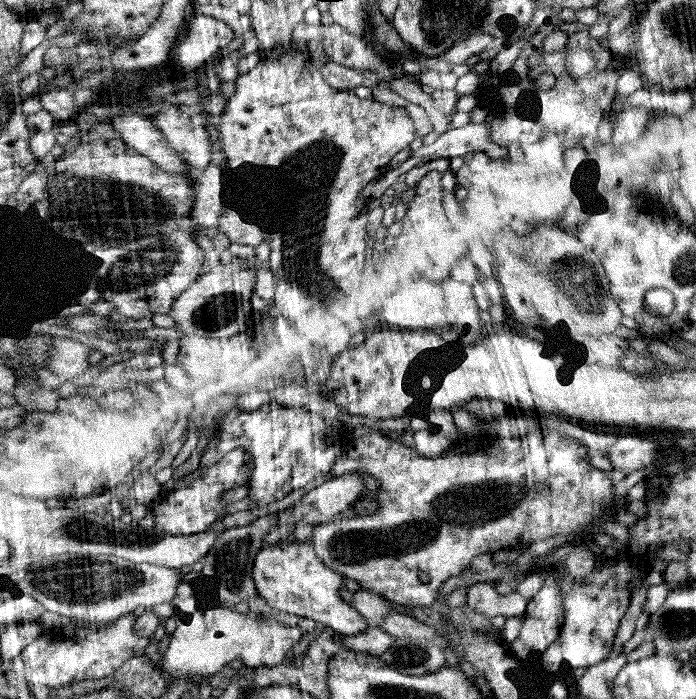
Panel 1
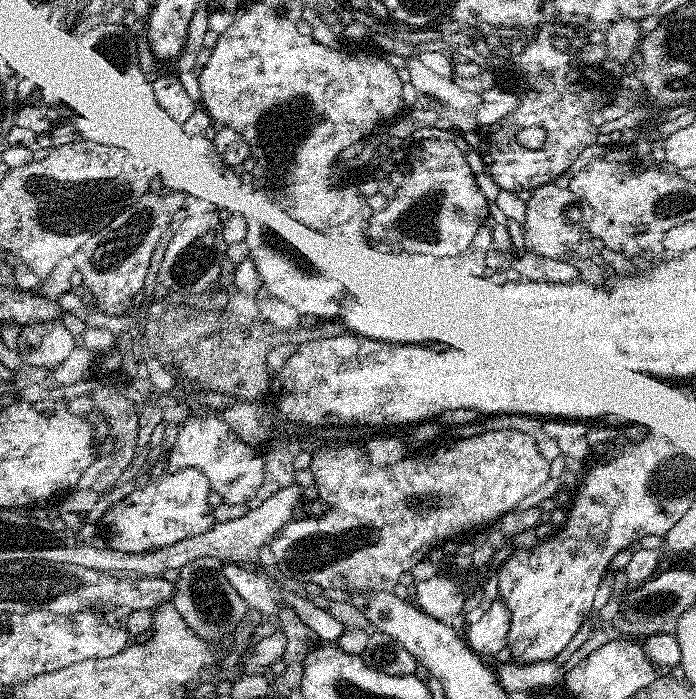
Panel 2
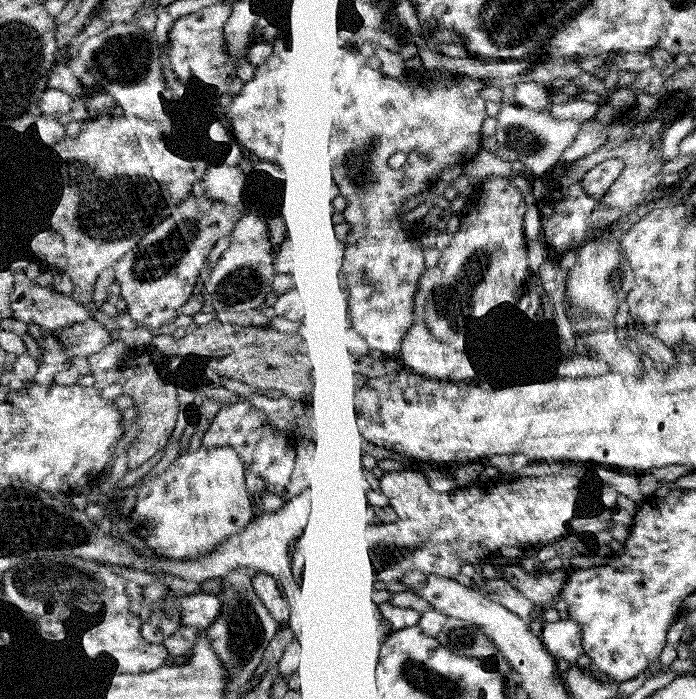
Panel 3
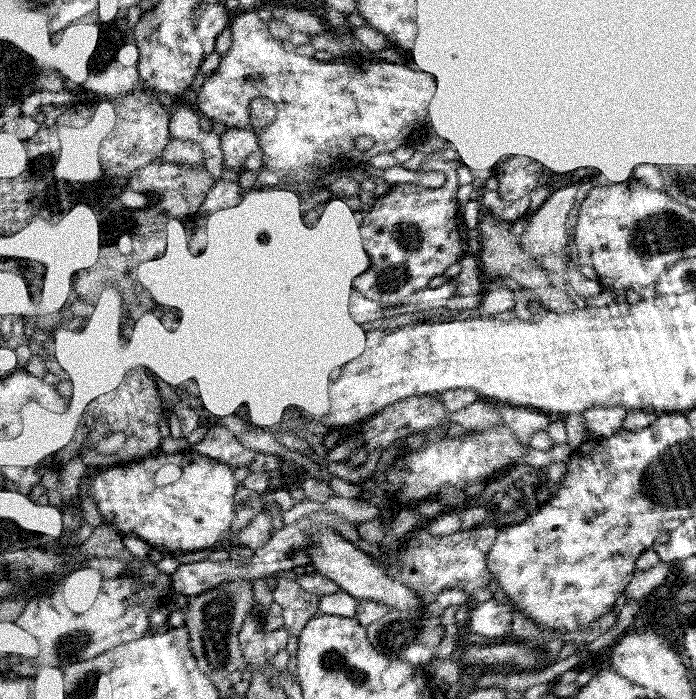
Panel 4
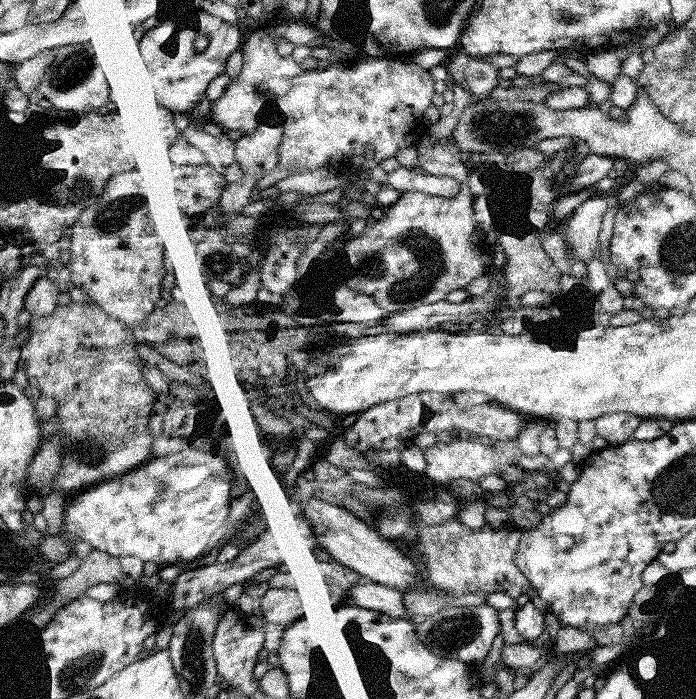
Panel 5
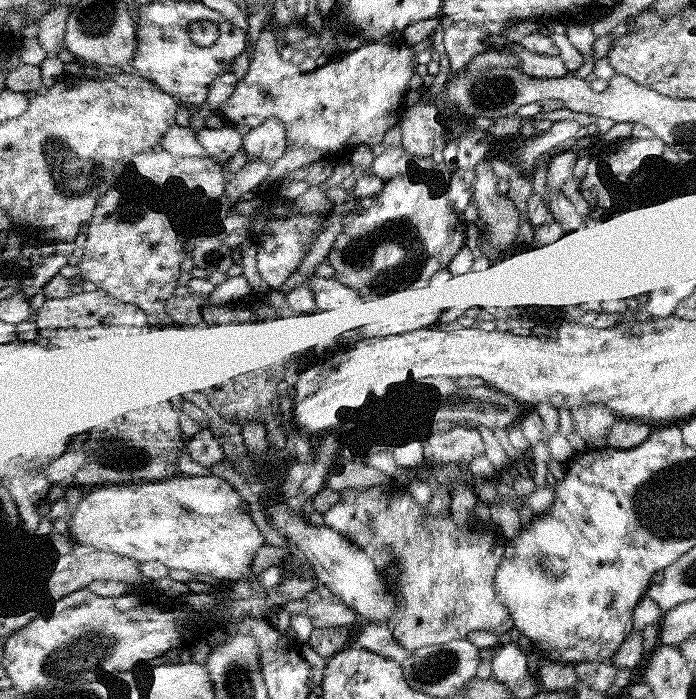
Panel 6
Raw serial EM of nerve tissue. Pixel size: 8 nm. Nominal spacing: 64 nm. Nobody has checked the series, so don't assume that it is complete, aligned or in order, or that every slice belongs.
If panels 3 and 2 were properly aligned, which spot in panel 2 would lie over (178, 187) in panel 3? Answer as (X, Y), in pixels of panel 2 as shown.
(134, 184)

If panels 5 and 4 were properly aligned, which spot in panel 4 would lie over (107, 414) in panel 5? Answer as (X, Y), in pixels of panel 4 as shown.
(121, 404)

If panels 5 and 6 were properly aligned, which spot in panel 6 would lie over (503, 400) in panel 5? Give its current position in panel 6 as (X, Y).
(496, 386)

